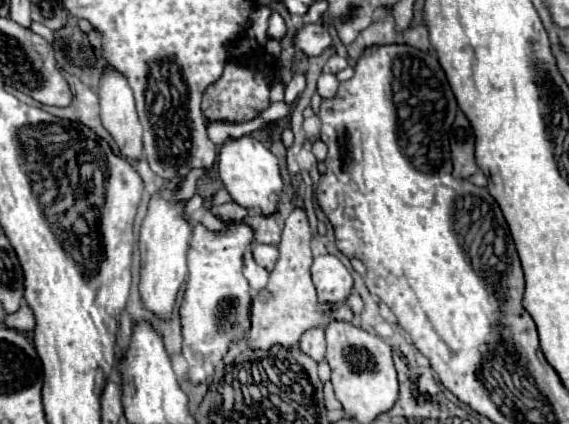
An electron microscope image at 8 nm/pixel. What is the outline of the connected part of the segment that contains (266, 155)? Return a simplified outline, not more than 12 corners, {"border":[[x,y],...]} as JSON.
{"border":[[254,136],[228,140],[218,174],[232,200],[264,216],[284,194],[276,156]]}

